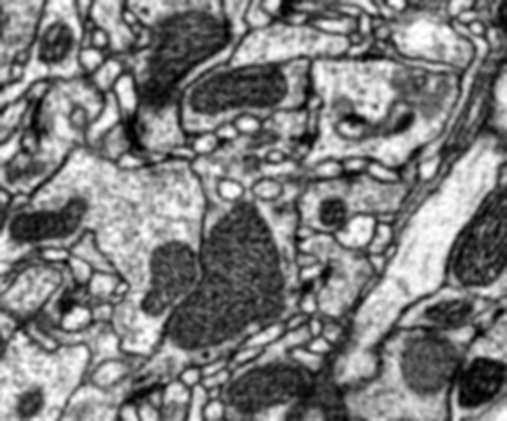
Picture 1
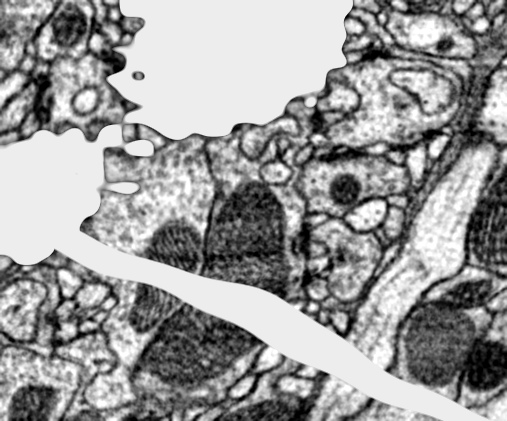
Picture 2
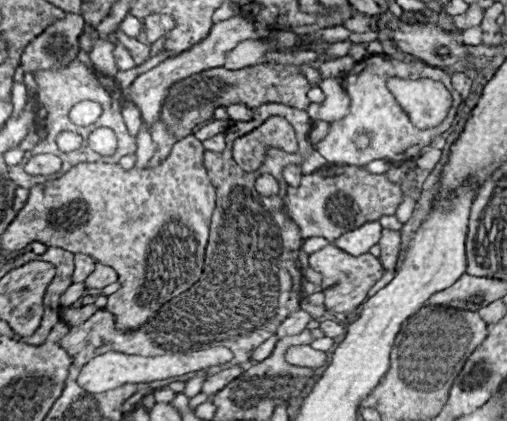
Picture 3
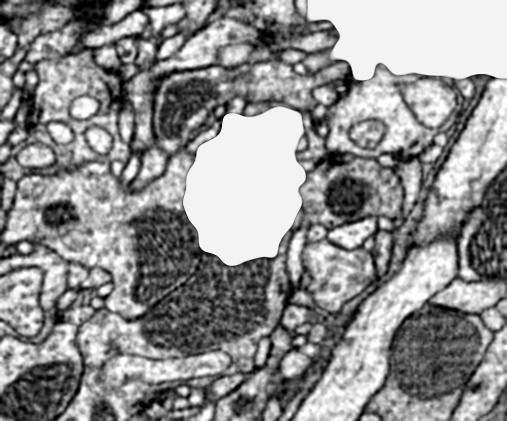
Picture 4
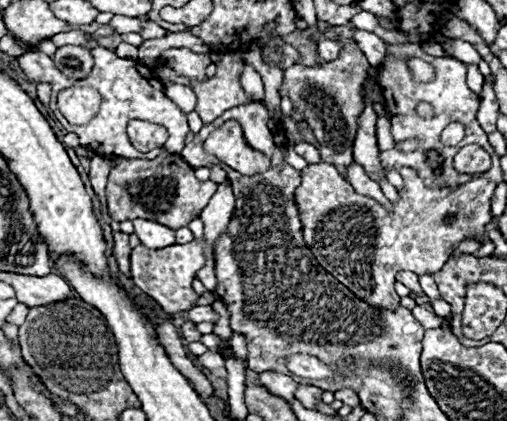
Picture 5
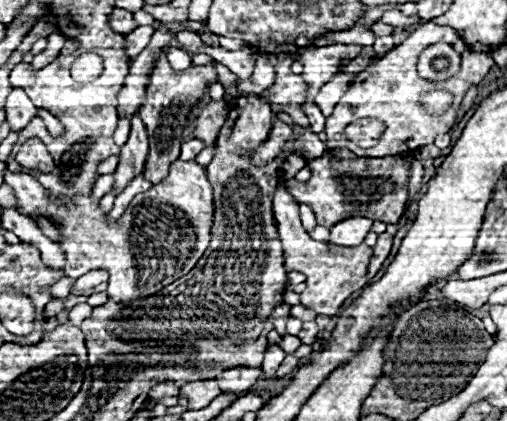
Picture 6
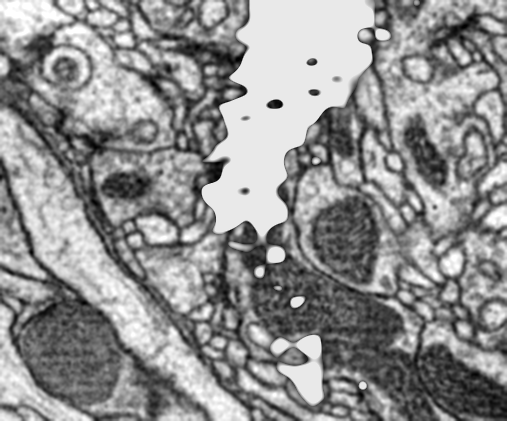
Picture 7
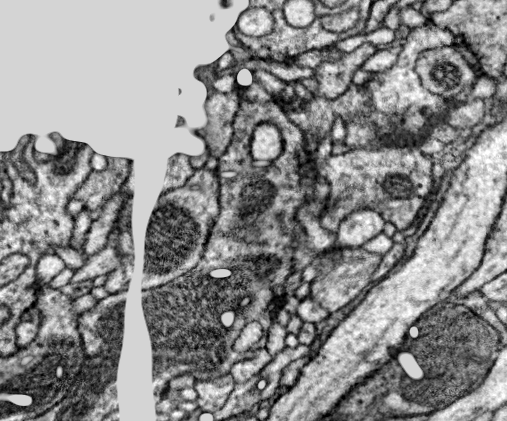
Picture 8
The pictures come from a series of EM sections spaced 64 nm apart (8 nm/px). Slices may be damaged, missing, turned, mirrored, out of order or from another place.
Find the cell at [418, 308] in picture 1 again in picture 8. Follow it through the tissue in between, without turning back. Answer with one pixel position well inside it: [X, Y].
[506, 288]

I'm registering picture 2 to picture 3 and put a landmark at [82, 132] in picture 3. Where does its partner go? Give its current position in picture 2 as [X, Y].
[80, 120]

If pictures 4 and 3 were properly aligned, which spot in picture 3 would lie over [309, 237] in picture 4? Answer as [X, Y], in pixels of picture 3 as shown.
[313, 246]

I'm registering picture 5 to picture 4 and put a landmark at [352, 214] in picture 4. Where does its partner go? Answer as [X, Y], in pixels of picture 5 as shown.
[153, 216]

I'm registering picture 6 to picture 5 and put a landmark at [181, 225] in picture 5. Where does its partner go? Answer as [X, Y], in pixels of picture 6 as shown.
[322, 222]

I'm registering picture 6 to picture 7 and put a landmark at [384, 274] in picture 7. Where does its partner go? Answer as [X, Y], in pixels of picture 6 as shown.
[122, 274]

